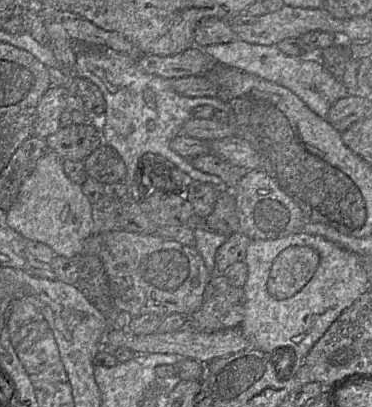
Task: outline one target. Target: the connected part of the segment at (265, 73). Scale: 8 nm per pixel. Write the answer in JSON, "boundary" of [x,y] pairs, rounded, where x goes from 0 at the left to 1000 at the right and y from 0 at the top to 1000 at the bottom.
{"boundary":[[[634,96],[616,106],[559,111],[543,120],[583,155],[688,184],[777,219],[828,265],[874,295],[887,265],[906,246],[941,236],[938,221],[887,167],[847,150],[774,138],[742,111],[675,108]]]}

